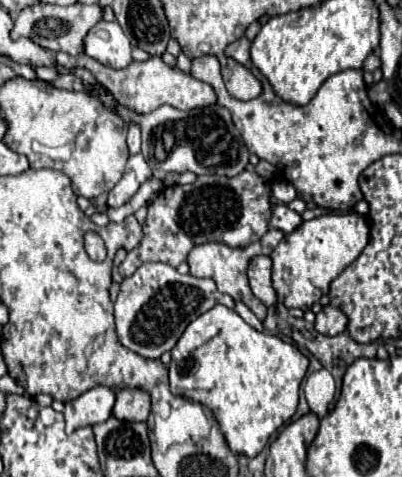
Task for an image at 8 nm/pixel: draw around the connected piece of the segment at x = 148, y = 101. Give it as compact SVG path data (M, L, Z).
M57 53L55 59L63 67L87 67L97 77L97 81L115 95L115 99L123 107L127 107L127 109L131 109L133 113L139 113L139 115L147 115L161 105L171 105L171 107L189 111L189 109L195 109L195 107L207 107L207 105L217 103L217 95L215 95L211 85L191 77L189 73L183 73L177 67L169 67L167 63L163 63L161 57L151 57L143 63L133 61L129 67L119 69L119 71L101 65L99 61L87 57L85 53L79 53L77 57L67 55L67 53Z

